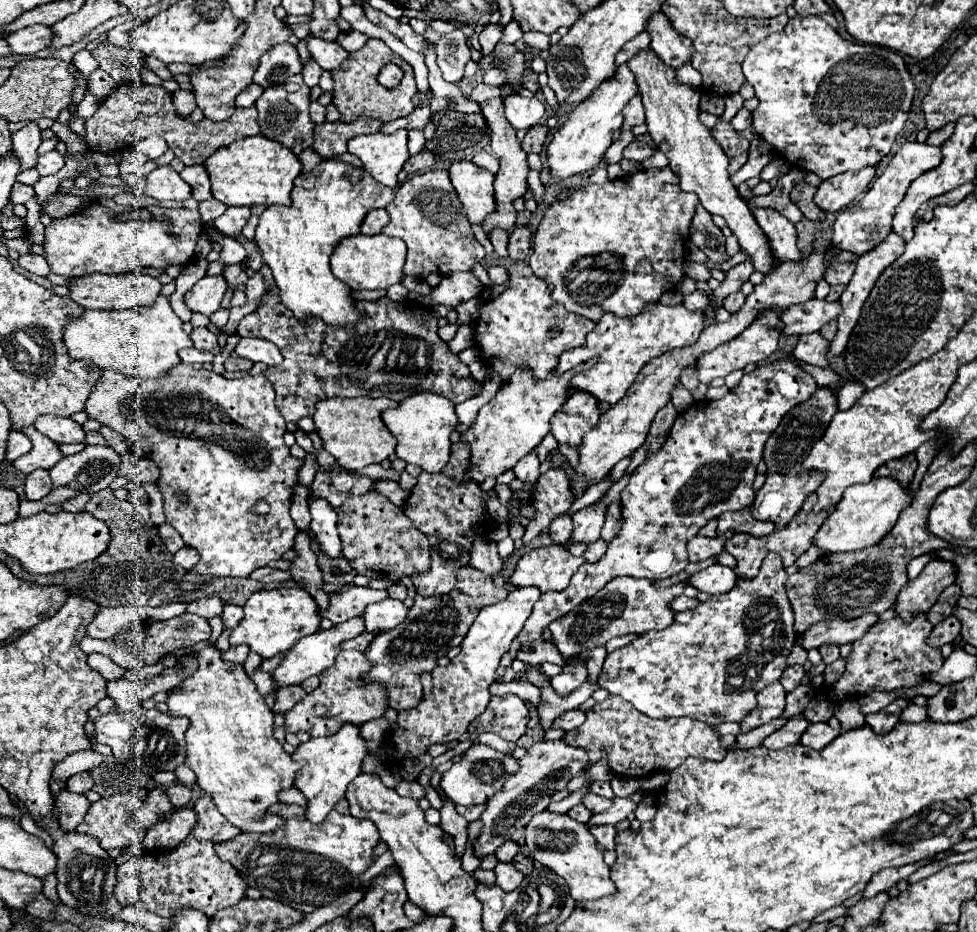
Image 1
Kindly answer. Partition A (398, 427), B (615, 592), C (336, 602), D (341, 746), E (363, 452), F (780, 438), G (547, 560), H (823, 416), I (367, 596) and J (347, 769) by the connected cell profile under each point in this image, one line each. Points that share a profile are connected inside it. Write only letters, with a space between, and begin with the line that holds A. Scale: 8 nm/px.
A
B
C I
D J
E
F H
G

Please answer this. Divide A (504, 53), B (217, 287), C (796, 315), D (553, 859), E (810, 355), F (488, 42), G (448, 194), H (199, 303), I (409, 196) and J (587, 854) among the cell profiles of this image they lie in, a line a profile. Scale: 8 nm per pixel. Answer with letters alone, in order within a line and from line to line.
A
B H
C
D J
E
F
G I

